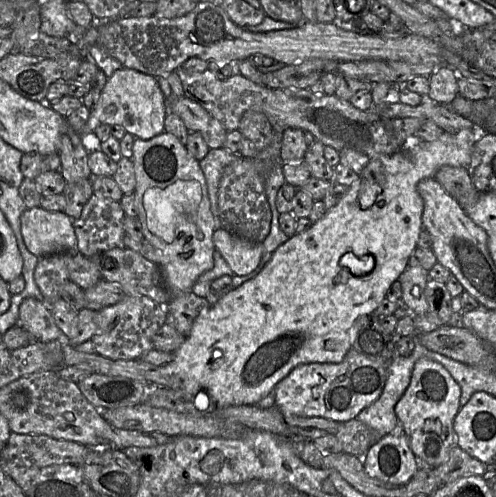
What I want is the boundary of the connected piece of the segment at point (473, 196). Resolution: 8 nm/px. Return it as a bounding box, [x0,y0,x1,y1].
[434,166,480,210]

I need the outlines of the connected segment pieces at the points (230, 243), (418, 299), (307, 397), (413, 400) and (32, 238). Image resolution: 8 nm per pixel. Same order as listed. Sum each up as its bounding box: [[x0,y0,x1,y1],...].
[[213,228,263,276],[398,267,429,316],[273,349,391,423],[395,358,461,469],[21,209,76,257]]

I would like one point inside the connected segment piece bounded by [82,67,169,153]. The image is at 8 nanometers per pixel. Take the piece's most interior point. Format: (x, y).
(131, 99)

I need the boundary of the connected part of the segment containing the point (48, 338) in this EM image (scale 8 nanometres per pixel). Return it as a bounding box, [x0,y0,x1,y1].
[17,297,69,344]

